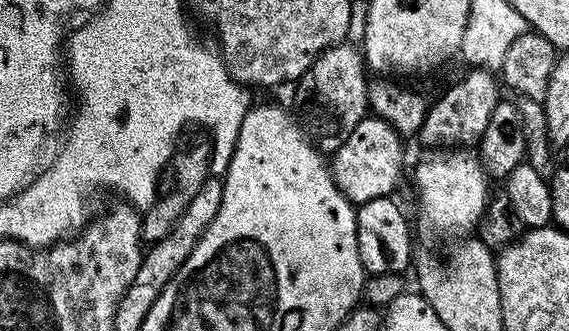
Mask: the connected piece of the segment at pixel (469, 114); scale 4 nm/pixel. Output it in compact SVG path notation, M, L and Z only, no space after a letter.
M476 67L466 70L466 73L437 102L434 100L425 112L419 134L419 140L429 145L425 147L473 147L480 142L483 130L487 128L491 114L495 111L497 102L502 100L503 93L499 88L498 78L490 70Z

